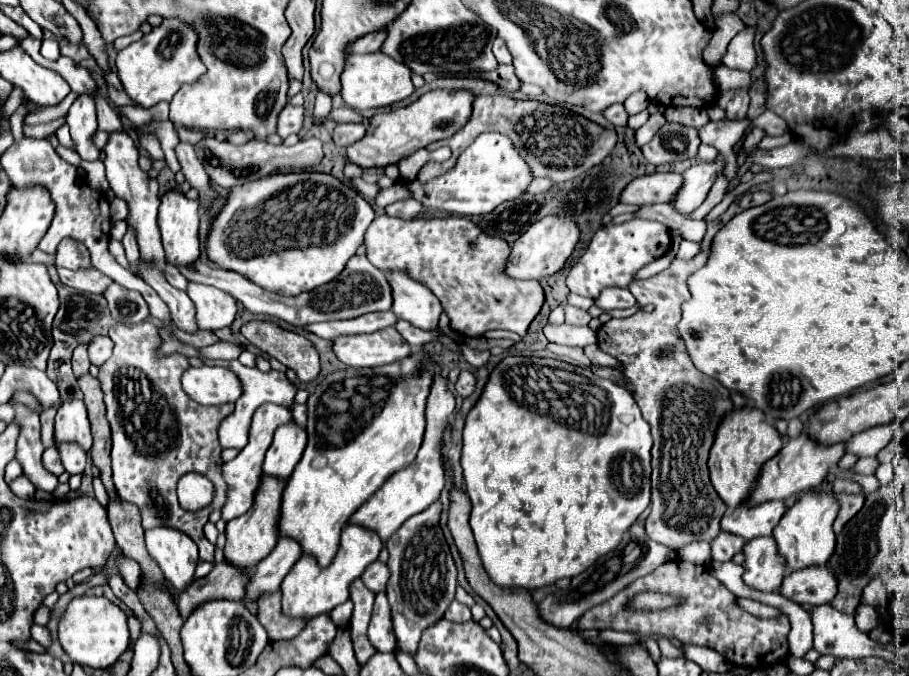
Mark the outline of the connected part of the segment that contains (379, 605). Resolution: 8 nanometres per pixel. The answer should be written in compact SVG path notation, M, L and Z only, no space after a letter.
M380 591L376 595L374 611L372 611L372 621L368 627L368 637L370 643L380 651L394 651L396 649L396 635L392 631L392 615L390 615L390 603L386 597L386 591Z

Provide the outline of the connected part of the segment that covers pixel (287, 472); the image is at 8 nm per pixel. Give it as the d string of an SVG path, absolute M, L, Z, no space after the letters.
M290 421L276 429L274 441L266 453L262 471L278 479L288 479L298 465L306 447L306 429L296 421Z

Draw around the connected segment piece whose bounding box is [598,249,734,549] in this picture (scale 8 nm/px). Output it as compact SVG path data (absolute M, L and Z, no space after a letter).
M710 249L700 251L692 259L672 259L670 267L660 271L658 275L646 279L646 281L634 281L630 283L630 291L636 297L636 301L646 307L644 311L638 311L636 315L628 319L610 319L598 329L598 347L616 357L622 365L620 373L628 379L628 385L632 387L632 395L636 405L642 411L642 417L650 423L654 447L652 447L652 513L646 519L646 533L650 539L664 543L672 549L682 549L684 545L692 541L712 541L720 533L720 519L726 513L724 501L714 491L710 477L708 477L708 453L716 437L716 429L724 415L734 411L730 393L726 387L716 383L716 379L708 379L708 375L702 375L692 367L692 361L684 353L684 341L678 335L678 321L682 317L682 303L690 297L686 279L698 271L708 261Z

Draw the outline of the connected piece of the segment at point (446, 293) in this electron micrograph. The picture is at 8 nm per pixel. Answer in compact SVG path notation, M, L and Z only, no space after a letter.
M378 215L366 231L366 257L368 261L382 269L406 269L414 279L420 279L428 285L428 289L440 299L450 327L464 337L482 337L492 329L508 329L518 335L526 335L530 323L540 313L544 305L544 289L536 279L512 279L506 275L506 261L510 257L510 243L502 237L486 235L472 219L468 217L416 217L416 219L400 219Z

